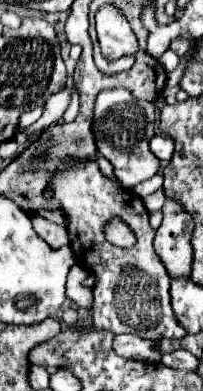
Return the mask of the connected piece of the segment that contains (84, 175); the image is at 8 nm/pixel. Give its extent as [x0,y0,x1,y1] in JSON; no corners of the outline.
[54,158,186,340]

